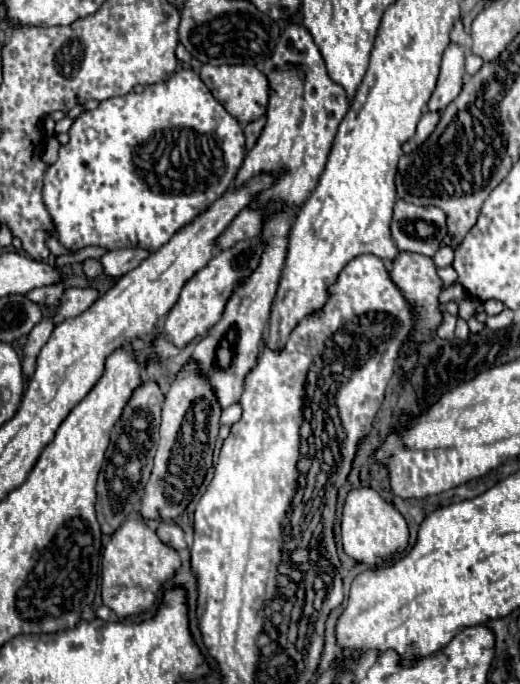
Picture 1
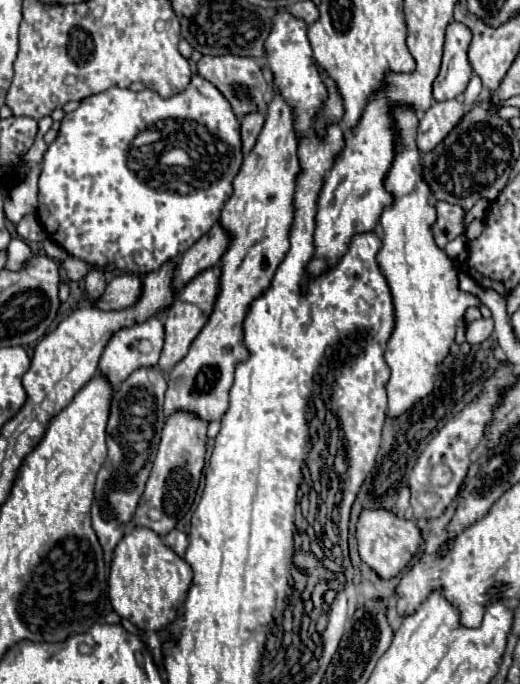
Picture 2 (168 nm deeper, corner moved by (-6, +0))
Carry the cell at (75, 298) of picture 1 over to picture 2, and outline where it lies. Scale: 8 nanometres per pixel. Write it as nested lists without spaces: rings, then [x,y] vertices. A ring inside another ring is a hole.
[[[120,274],[116,276],[104,290],[104,294],[94,302],[100,310],[120,310],[126,306],[132,306],[140,296],[140,278],[132,274]]]

